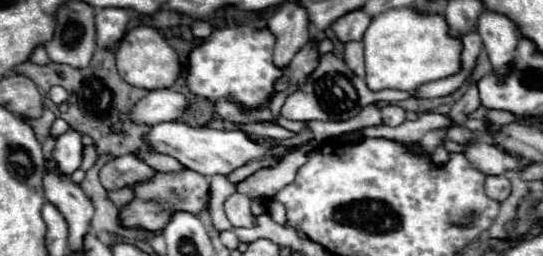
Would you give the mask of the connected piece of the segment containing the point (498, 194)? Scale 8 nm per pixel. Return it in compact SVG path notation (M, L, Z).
M489 175L487 177L487 181L485 181L485 193L491 197L491 199L495 199L495 201L505 201L507 197L509 197L509 193L511 193L511 183L509 183L509 179L505 177L505 175Z

